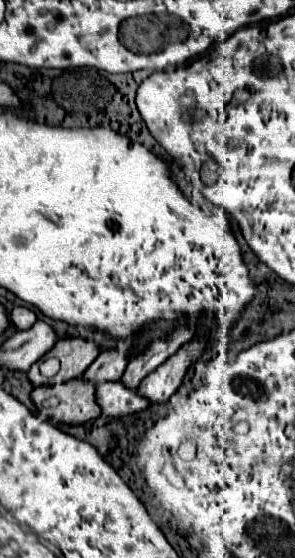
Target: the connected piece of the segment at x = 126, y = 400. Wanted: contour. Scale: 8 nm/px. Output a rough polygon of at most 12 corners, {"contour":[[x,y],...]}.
{"contour":[[121,382],[99,384],[101,416],[123,418],[149,406]]}

